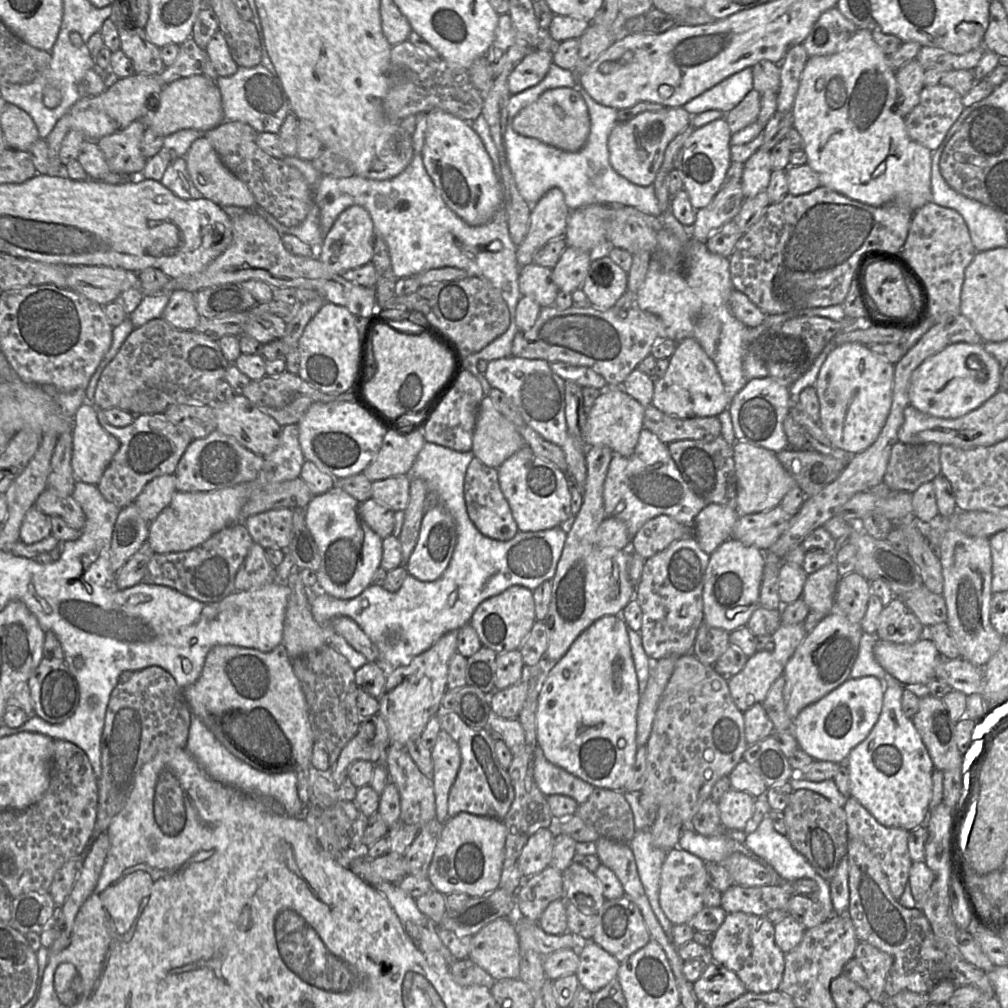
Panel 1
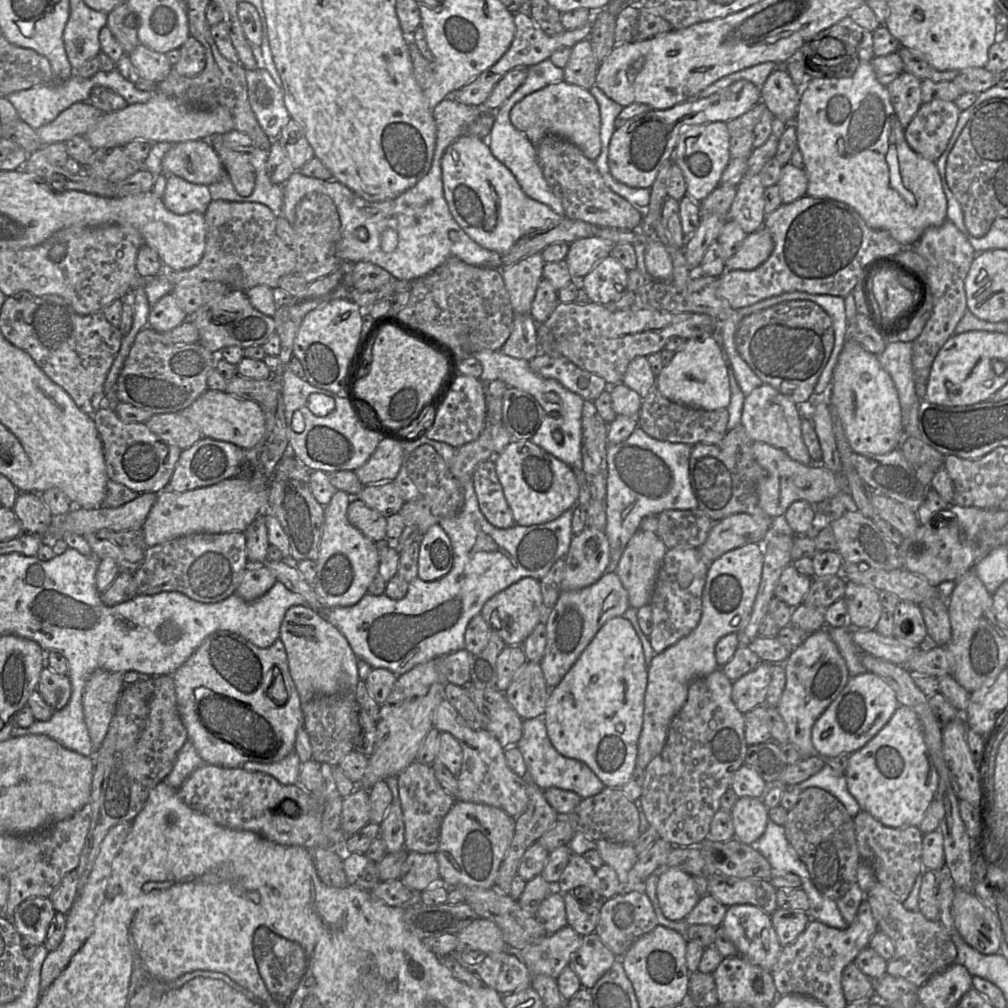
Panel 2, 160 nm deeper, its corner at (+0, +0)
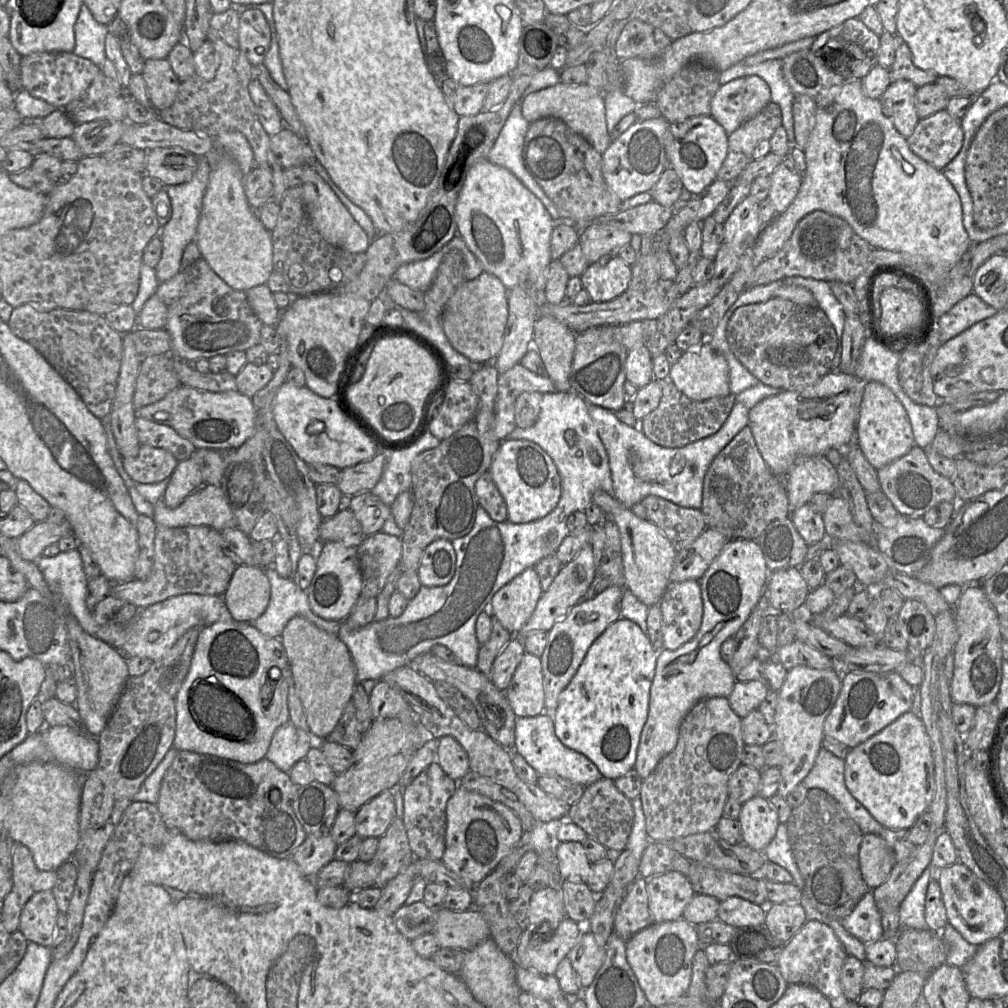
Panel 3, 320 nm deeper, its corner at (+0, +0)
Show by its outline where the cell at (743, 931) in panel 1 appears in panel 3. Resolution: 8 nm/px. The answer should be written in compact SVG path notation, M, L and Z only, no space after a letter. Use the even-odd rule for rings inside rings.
M732 896L720 902L718 918L738 928L765 925L766 907Z

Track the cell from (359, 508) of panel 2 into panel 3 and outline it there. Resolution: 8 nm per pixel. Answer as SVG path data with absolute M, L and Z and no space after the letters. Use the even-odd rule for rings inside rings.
M350 509L339 510L334 516L323 519L319 527L319 541L340 542L348 547L358 547L367 536Z

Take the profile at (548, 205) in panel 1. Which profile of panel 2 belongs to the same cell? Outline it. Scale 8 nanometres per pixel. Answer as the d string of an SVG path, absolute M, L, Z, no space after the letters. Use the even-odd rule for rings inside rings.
M541 253L526 257L501 270L515 314L529 314L539 282L543 278Z

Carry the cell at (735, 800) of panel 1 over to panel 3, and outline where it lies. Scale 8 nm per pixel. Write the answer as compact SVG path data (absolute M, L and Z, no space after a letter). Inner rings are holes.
M761 795L743 803L737 819L741 824L743 843L762 853L774 838L780 823L776 809Z

